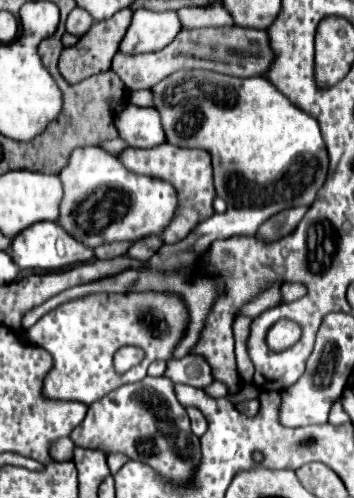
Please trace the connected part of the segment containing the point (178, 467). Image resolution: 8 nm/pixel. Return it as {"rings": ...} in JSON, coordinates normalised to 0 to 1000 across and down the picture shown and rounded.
{"rings":[[[412,755],[384,771],[350,771],[249,815],[232,851],[198,871],[203,888],[232,900],[282,900],[299,912],[345,908],[362,920],[401,924],[446,944],[480,968],[520,968],[565,928],[565,888],[537,863],[520,815],[497,803],[492,767],[469,755]]]}

